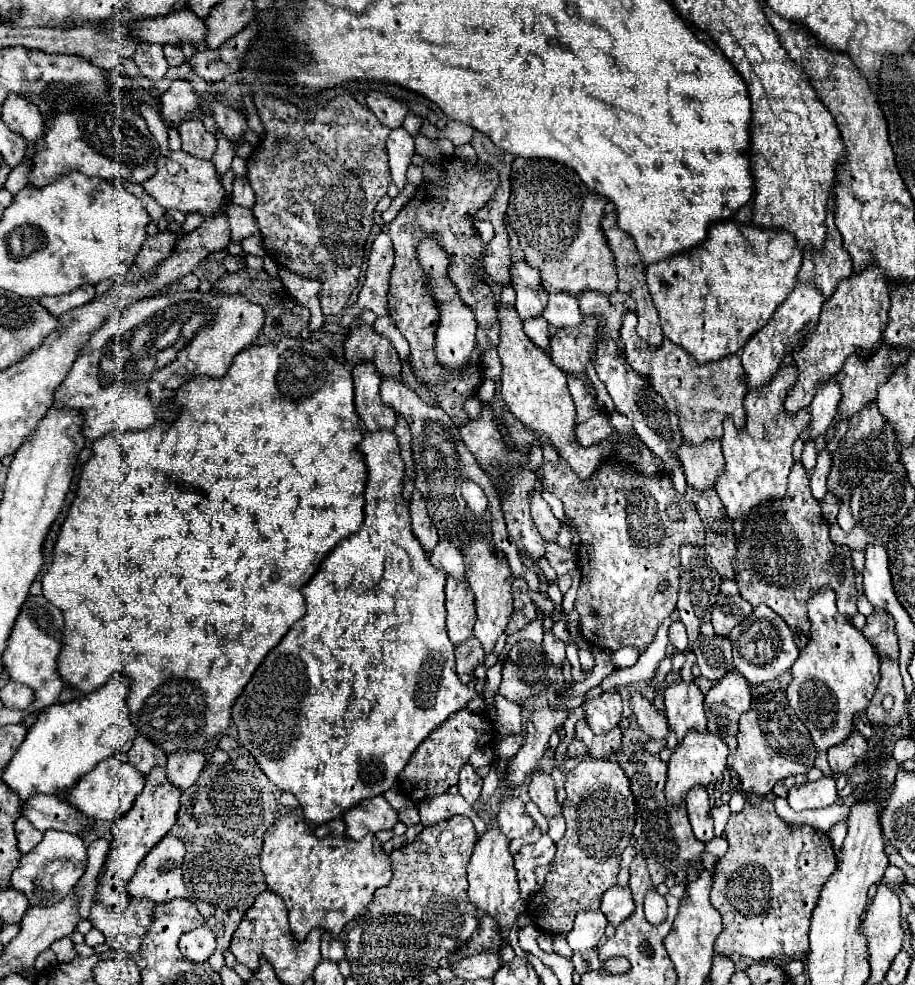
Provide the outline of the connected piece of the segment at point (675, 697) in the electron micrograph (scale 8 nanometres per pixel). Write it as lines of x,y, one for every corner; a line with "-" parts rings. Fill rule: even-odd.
676,682
670,684
664,692
664,706
666,706
666,718
668,726
674,730
678,742
690,732
706,732
706,714
704,714
704,694
698,690
698,686

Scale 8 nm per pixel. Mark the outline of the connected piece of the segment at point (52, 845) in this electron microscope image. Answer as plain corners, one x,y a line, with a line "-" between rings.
48,830
48,832
44,832
42,842
36,848
32,848
32,852
28,852
28,854
24,854
20,858
18,868
12,872
10,886
16,888
16,890
20,890
28,898
28,902
32,906
52,906
52,904
60,902
78,884
78,880
84,874
84,870
86,870
86,846
84,846
82,838
80,836
72,836
70,832

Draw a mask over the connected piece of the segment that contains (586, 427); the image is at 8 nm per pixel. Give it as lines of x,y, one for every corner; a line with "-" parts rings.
602,414
600,416
594,416
590,420
586,420
584,424
580,424
576,428
576,438
580,440
582,446
588,446
588,444
598,444
600,440
612,436
614,430
612,426
608,424
608,418
604,418

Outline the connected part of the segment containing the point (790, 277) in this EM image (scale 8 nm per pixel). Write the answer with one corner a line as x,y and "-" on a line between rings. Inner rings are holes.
734,220
718,222
710,226
708,238
700,246
684,252
682,256
668,258
646,268
648,290
652,302
656,304
664,338
692,354
698,364
738,354
750,336
768,324
776,308
796,286
796,274
802,266
802,252
796,248
794,238
780,230
762,230
754,226
748,226
748,234
744,230
746,228
740,228

